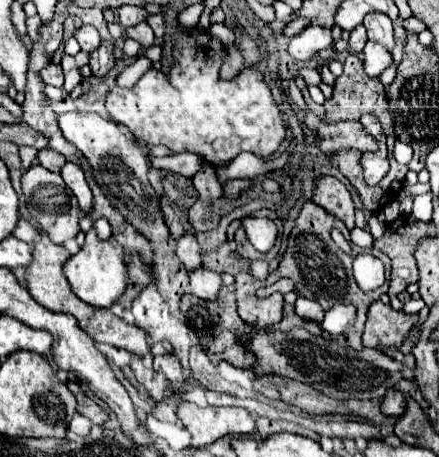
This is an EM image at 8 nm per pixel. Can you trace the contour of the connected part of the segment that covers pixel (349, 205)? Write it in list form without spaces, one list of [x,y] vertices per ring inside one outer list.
[[[317,177],[311,201],[339,217],[349,229],[355,227],[355,205],[347,187],[335,177]]]

